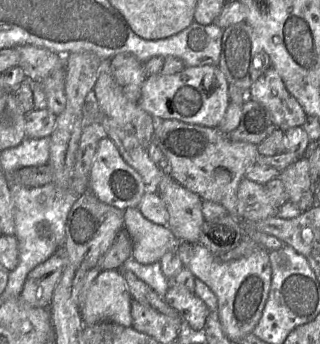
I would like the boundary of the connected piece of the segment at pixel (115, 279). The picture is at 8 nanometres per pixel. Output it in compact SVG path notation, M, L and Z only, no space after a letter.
M102 270L88 290L81 316L85 325L111 321L124 327L132 326L130 294L119 270Z

